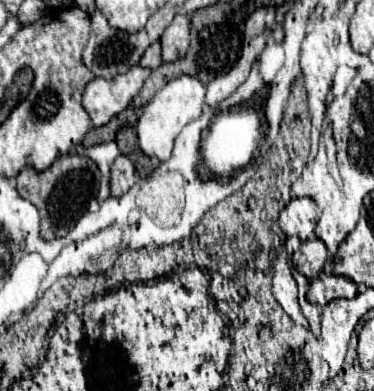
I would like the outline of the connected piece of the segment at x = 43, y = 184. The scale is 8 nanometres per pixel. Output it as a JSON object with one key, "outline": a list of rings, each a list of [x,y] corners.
{"outline":[[[65,155],[59,157],[47,171],[37,173],[35,169],[25,169],[17,175],[17,191],[23,199],[31,201],[41,215],[41,239],[65,237],[75,221],[79,219],[79,209],[83,201],[91,201],[99,191],[99,169],[87,157]]]}

